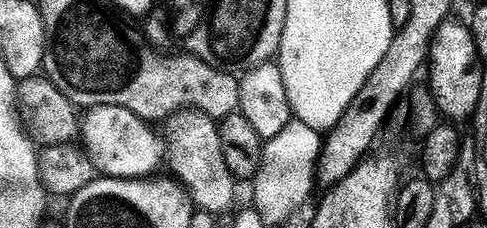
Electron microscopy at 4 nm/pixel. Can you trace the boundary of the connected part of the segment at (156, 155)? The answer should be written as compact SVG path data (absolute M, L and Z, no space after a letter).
M96 106L90 107L87 118L81 122L81 142L91 157L91 162L95 165L96 171L100 175L108 178L150 178L156 173L159 165L165 162L165 142L158 133L155 134L150 125L142 122L136 114L129 112L125 108L116 106Z

